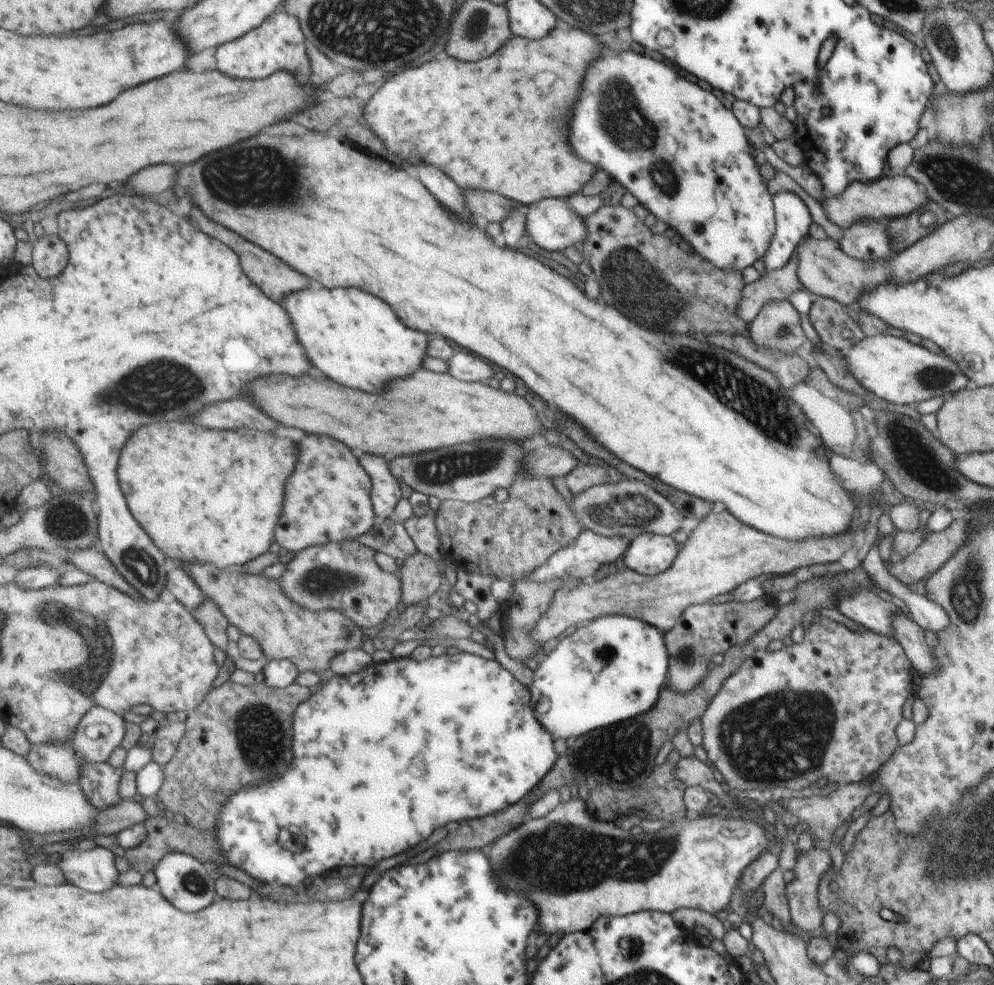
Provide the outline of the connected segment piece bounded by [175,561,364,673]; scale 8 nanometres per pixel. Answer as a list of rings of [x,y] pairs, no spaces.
[[[201,561],[177,562],[200,590],[223,612],[229,624],[239,629],[261,645],[264,655],[271,659],[291,660],[301,672],[329,669],[335,654],[349,649],[361,649],[363,630],[345,618],[342,611],[324,609],[312,611],[300,606],[285,593],[279,578],[247,572],[241,567],[223,569],[214,563]]]

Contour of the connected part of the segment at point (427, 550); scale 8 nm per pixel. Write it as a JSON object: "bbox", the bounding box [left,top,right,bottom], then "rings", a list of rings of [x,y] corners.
{"bbox":[401,510,442,563],"rings":[[[427,510],[427,513],[418,518],[411,514],[409,519],[401,522],[403,529],[413,542],[414,548],[433,561],[439,563],[442,559],[440,554],[440,543],[435,522],[432,520],[435,511]]]}

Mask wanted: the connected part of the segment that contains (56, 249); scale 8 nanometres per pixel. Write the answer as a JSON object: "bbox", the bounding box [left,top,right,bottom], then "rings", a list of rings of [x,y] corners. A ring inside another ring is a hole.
{"bbox":[32,236,70,278],"rings":[[[43,236],[33,244],[32,264],[41,278],[57,278],[67,268],[70,248],[60,236]]]}

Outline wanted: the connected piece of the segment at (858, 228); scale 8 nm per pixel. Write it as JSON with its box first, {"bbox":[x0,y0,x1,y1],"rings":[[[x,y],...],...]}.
{"bbox":[839,219,889,263],"rings":[[[863,219],[841,228],[839,248],[853,259],[871,263],[889,256],[889,238],[885,226],[877,220]]]}

